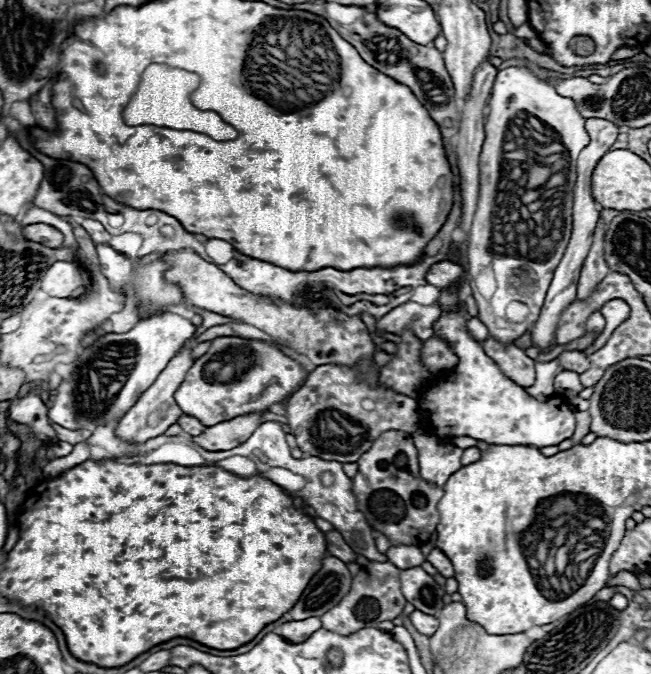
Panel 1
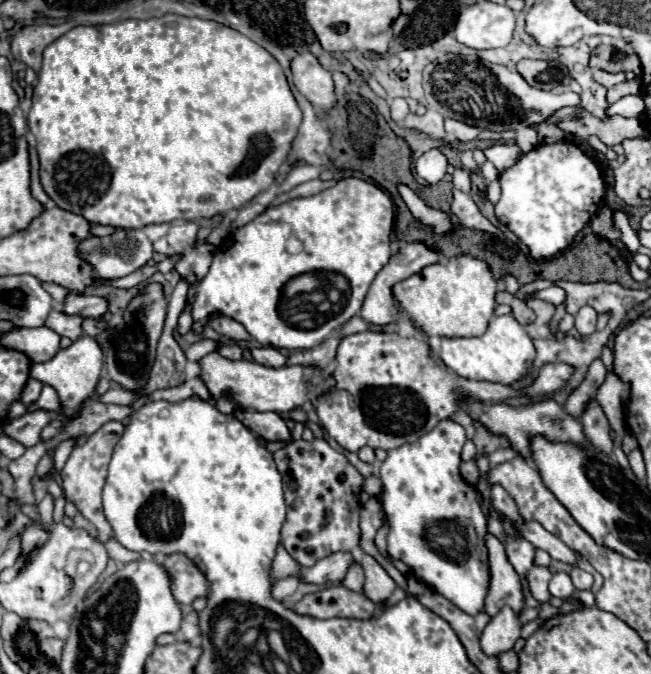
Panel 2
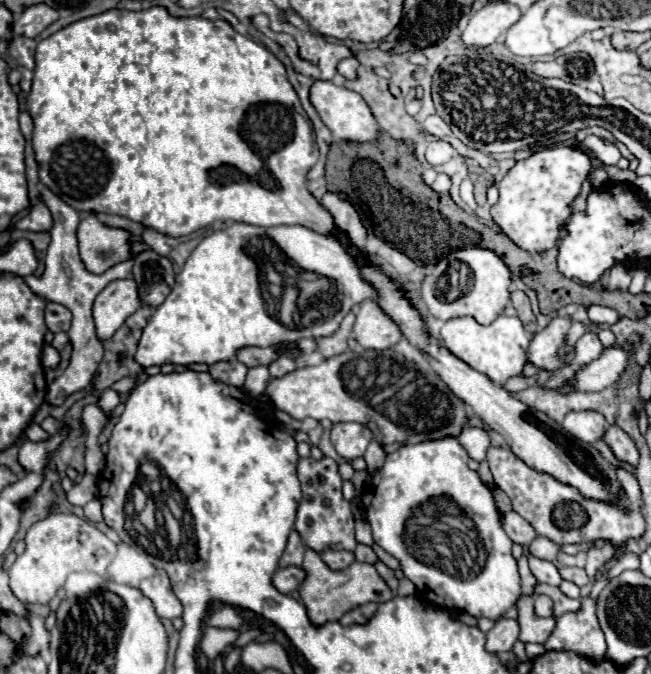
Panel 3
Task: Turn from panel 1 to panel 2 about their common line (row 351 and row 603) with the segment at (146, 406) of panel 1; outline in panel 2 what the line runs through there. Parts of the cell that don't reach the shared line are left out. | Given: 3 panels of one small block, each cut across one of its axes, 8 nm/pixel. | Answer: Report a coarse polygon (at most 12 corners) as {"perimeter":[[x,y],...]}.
{"perimeter":[[184,554],[162,564],[172,572],[172,592],[192,604],[208,592],[206,576]]}

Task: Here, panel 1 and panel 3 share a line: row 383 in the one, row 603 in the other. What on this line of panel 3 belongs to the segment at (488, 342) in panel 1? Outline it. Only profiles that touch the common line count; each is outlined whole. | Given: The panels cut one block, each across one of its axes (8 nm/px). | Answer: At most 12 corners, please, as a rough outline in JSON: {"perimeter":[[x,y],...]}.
{"perimeter":[[534,596],[516,602],[520,640],[546,642],[556,620],[534,614]]}

